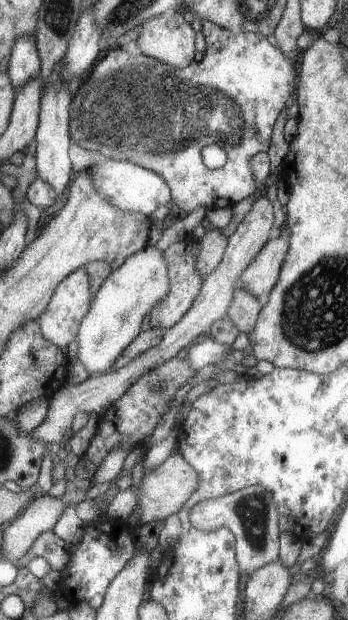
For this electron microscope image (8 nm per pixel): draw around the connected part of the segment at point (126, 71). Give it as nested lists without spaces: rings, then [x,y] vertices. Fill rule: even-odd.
[[[205,20],[202,21],[201,33],[205,37],[205,44],[207,48],[203,53],[203,59],[198,63],[192,62],[183,69],[175,69],[171,66],[157,61],[155,58],[147,57],[145,55],[132,55],[126,53],[122,48],[111,50],[100,61],[95,63],[91,73],[81,77],[79,81],[73,85],[70,99],[70,123],[69,132],[70,140],[79,145],[83,149],[89,151],[97,151],[105,158],[113,158],[114,160],[127,160],[132,164],[147,168],[156,174],[159,174],[170,186],[170,202],[175,203],[177,208],[189,214],[197,207],[207,208],[232,208],[232,206],[245,199],[250,195],[255,195],[257,186],[255,184],[254,174],[251,173],[251,157],[260,152],[266,152],[270,146],[271,133],[274,131],[274,125],[279,121],[279,113],[283,111],[289,100],[293,97],[294,89],[296,88],[298,67],[296,59],[287,59],[283,55],[283,51],[279,50],[274,43],[269,41],[268,37],[263,35],[239,31],[233,31],[218,27],[215,23]],[[215,144],[223,149],[227,159],[220,169],[213,171],[207,170],[201,160],[201,149],[205,146]]]

